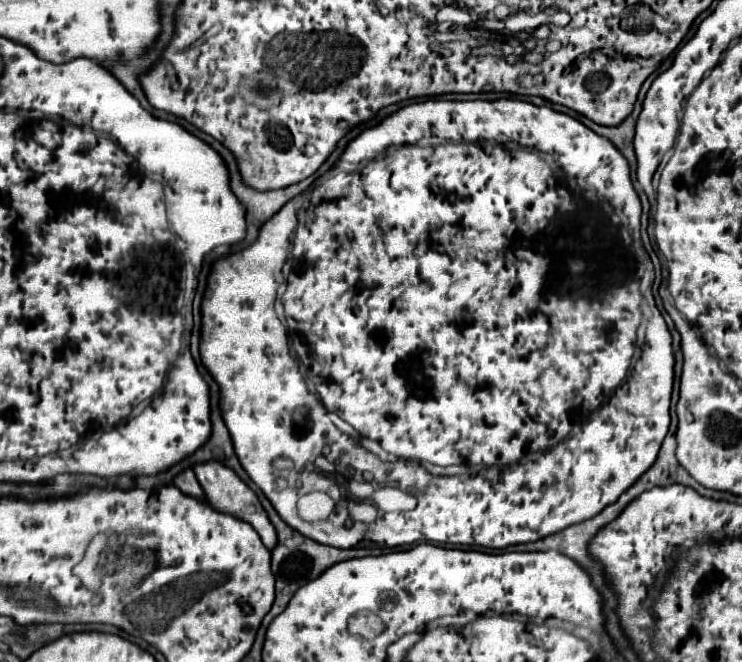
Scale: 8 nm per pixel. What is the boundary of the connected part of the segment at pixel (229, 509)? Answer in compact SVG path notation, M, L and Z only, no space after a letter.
M206 462L206 464L194 466L194 472L196 472L198 482L202 484L202 490L204 490L204 494L206 494L206 502L208 502L214 510L224 512L224 514L230 514L230 516L234 516L234 518L238 518L238 520L242 520L242 522L248 522L248 524L258 532L258 536L262 538L264 546L266 546L268 550L274 550L274 526L272 526L266 510L262 508L258 496L256 496L230 468L218 464L218 462Z

